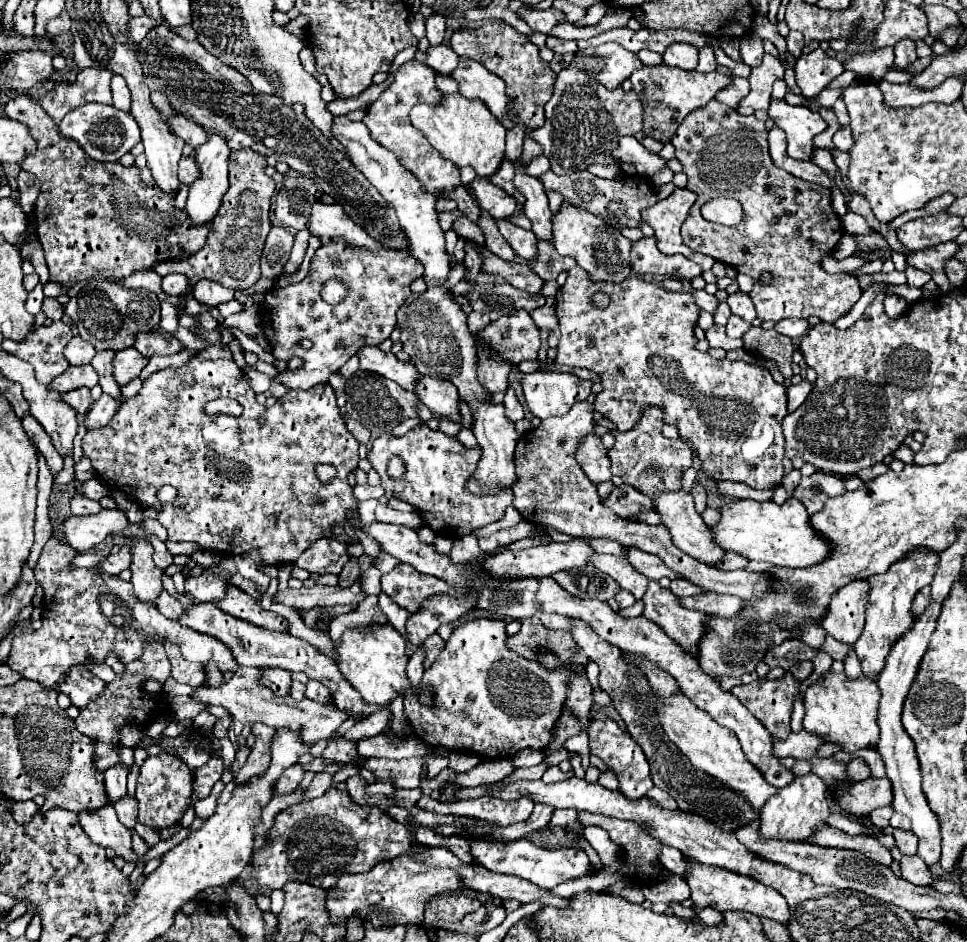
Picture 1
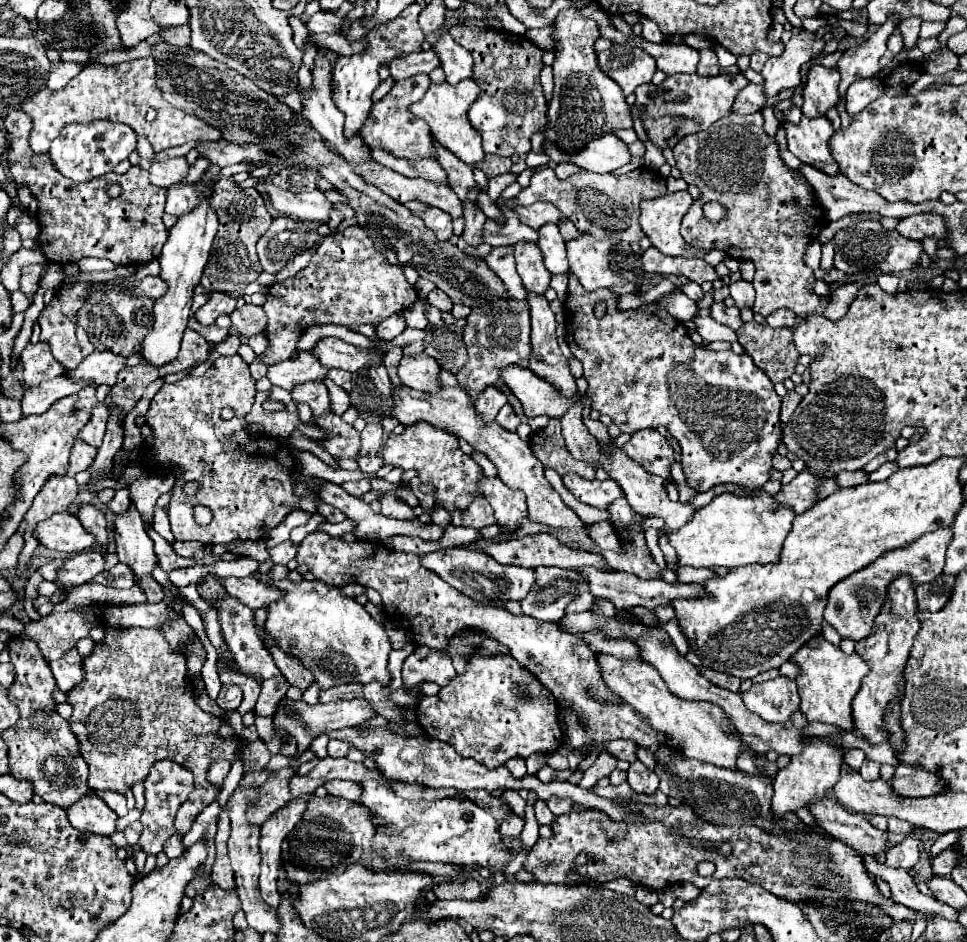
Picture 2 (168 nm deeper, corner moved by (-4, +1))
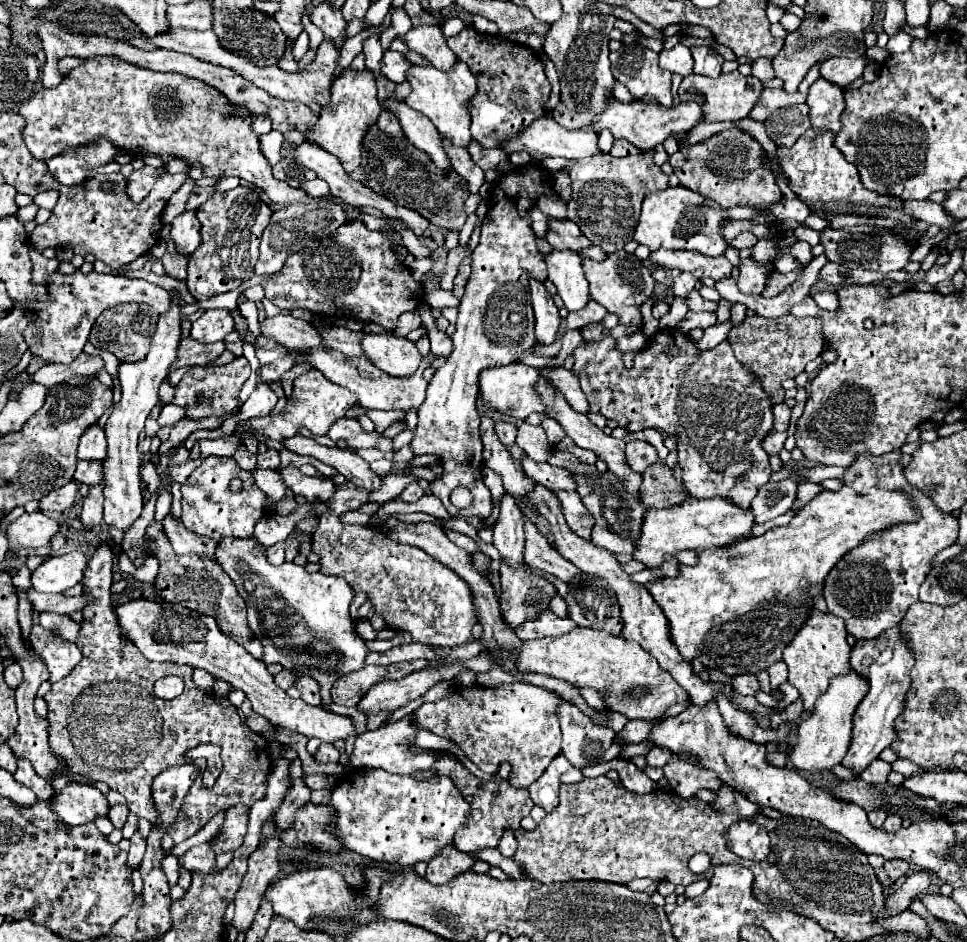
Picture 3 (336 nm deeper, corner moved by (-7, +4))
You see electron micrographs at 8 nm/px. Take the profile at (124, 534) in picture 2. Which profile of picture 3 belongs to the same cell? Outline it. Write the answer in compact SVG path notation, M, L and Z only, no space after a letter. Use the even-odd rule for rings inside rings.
M176 290L170 292L172 296L172 306L164 316L158 318L156 332L152 334L150 340L150 350L148 356L140 362L124 362L120 366L120 384L122 384L122 402L120 406L112 412L112 416L106 422L106 440L108 440L108 454L104 460L104 522L108 526L120 528L122 532L130 530L132 524L140 518L142 514L142 486L140 486L140 454L138 454L138 434L144 430L144 422L150 414L150 410L158 402L158 388L162 380L168 376L170 366L176 362L176 352L178 344L182 338L182 310L184 310L184 300Z

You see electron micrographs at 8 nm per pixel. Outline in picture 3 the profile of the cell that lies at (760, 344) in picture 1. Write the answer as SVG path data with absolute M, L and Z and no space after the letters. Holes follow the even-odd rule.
M758 314L746 316L746 320L740 326L734 326L730 330L728 342L732 344L736 358L762 380L762 386L768 392L772 404L784 400L786 390L782 388L782 382L786 378L796 378L800 372L804 372L804 366L816 356L820 356L826 344L820 320L814 318L798 320L790 314L776 320L768 320Z

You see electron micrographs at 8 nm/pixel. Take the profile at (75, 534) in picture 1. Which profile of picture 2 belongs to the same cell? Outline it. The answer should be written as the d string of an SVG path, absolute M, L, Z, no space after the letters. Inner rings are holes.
M67 511L41 521L33 529L33 537L45 549L53 549L59 553L69 553L69 555L75 555L95 545L93 535L87 535L79 519Z

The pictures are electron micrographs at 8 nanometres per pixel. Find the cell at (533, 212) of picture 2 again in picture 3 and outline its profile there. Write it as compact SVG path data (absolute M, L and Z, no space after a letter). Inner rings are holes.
M548 218L546 240L554 248L566 248L574 252L580 252L592 244L570 218Z

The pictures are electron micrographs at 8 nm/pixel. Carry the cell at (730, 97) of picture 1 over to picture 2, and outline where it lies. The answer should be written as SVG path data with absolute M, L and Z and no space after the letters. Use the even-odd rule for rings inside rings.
M749 83L749 87L745 87L745 91L741 91L733 103L733 111L739 115L751 115L757 113L765 107L767 97L765 97L765 89L763 85L753 85Z

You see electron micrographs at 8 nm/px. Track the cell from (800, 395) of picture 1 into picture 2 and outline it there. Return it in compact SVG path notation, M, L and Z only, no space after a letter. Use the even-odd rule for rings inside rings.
M789 391L789 393L781 399L781 415L779 415L781 423L787 423L787 421L789 421L789 417L793 415L793 411L795 411L795 407L797 407L799 401L801 401L801 395L797 395L795 391Z

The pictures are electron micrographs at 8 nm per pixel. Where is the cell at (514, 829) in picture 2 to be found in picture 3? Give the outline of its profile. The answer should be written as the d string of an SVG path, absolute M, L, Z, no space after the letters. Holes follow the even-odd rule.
M508 830L508 832L502 836L502 840L500 840L500 844L498 844L498 850L500 850L504 856L514 856L516 848L518 848L518 844L516 844L516 832L514 832L514 830Z

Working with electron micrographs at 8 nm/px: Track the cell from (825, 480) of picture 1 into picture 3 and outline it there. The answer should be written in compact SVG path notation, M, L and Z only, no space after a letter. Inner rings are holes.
M794 480L768 482L760 486L756 498L752 500L752 512L756 516L756 524L768 522L790 510L798 494L798 484Z

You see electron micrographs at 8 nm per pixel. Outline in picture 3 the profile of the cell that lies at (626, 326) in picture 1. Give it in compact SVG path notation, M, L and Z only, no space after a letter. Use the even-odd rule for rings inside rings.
M602 322L588 324L580 332L584 344L572 352L576 360L572 370L580 376L580 386L588 398L590 412L616 420L628 432L638 432L644 428L668 432L678 440L678 464L682 468L684 488L690 496L728 496L746 510L758 488L770 480L772 470L762 442L774 430L774 414L772 402L768 400L760 380L756 380L752 372L736 360L728 340L720 342L712 350L698 350L696 342L678 328L658 328L658 332L648 340L648 346L634 354L632 368L626 368L624 352L616 348L616 340L610 336L608 328L602 326Z

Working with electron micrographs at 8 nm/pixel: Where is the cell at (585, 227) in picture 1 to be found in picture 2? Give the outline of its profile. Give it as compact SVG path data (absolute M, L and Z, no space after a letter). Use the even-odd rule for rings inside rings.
M581 235L581 239L567 243L567 259L571 273L579 279L585 291L607 287L617 297L621 297L627 293L637 293L643 285L645 271L641 269L641 255L633 253L631 245L625 241L617 241L617 239L597 241L591 235Z

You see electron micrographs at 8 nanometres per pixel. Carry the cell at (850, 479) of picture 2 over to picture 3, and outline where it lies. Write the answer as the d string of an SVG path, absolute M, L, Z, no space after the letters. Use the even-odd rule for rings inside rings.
M811 482L800 483L798 486L798 494L796 500L791 508L794 510L800 510L820 491L822 491L822 486L820 484Z

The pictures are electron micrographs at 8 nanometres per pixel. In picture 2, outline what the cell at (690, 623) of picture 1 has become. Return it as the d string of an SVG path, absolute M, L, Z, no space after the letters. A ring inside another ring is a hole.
M623 497L615 499L607 507L607 513L609 513L607 521L611 521L623 545L621 553L615 553L615 551L603 553L607 563L617 571L633 573L639 579L657 579L661 569L653 561L653 555L645 545L645 535L643 535L645 517L635 513Z

